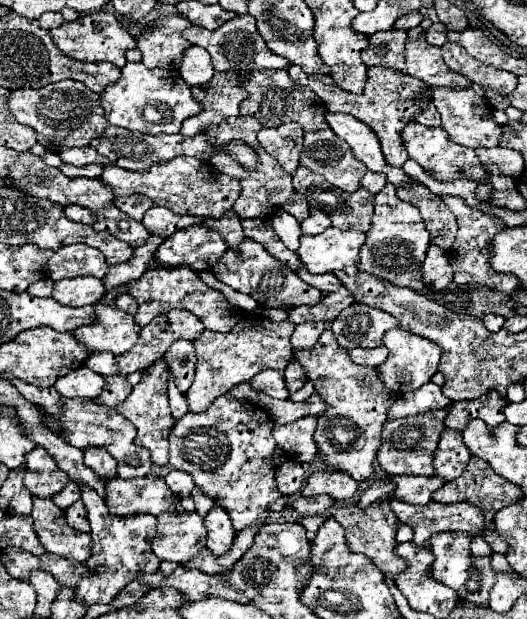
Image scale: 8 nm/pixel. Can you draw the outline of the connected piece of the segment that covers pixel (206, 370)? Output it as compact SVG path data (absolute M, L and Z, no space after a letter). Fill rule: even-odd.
M266 316L244 318L226 334L204 330L202 336L194 342L198 364L196 364L194 384L186 392L188 410L190 412L208 410L216 398L224 396L232 386L240 382L252 380L264 368L284 370L292 358L292 352L290 352L292 332L294 332L292 322L274 322Z

